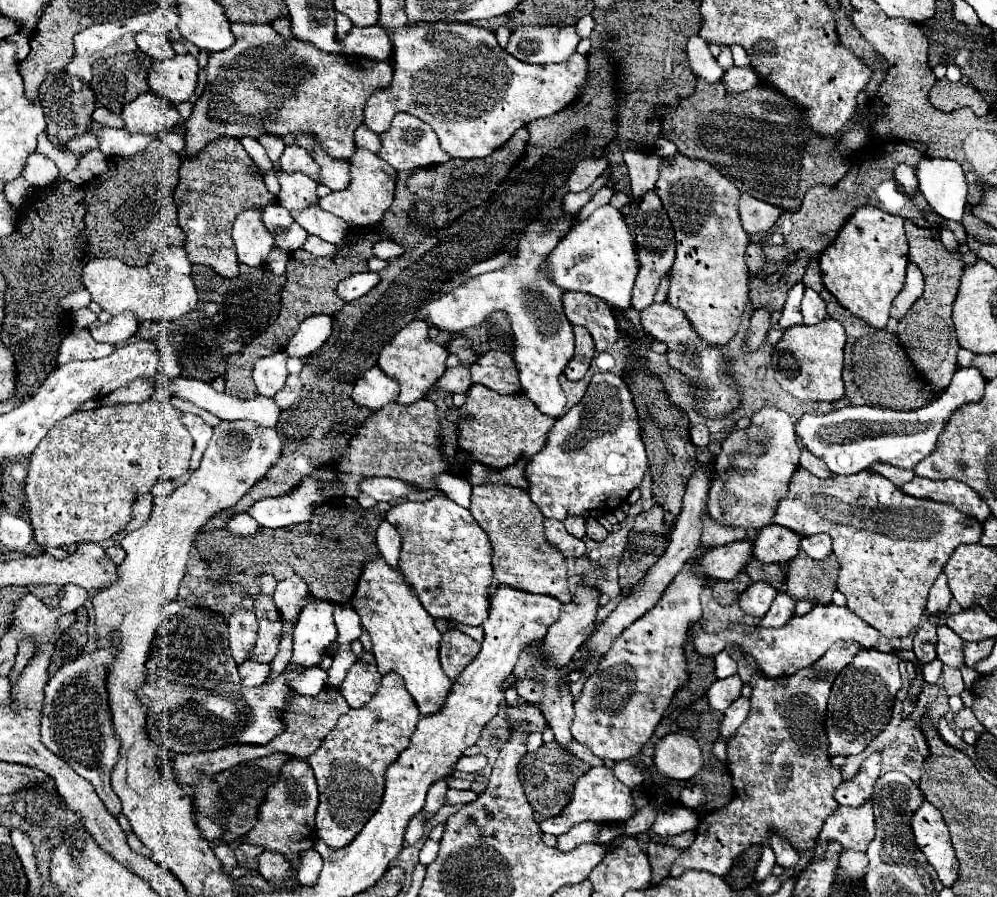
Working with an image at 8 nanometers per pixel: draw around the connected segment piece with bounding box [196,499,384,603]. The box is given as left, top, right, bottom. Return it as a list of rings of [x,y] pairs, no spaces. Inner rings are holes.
[[[338,499],[338,505],[328,501],[316,507],[310,521],[284,529],[258,527],[250,537],[232,535],[226,527],[200,533],[196,537],[196,547],[202,559],[212,559],[216,553],[228,555],[234,573],[242,573],[258,563],[286,563],[306,581],[312,595],[334,599],[334,603],[348,603],[354,595],[364,561],[380,553],[376,547],[376,527],[382,519],[384,513],[378,509],[362,509],[354,499]],[[360,519],[366,519],[368,525],[362,527]]]

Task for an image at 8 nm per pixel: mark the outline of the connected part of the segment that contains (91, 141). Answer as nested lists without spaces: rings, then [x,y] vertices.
[[[90,131],[90,133],[82,135],[82,137],[76,137],[76,141],[70,141],[70,143],[68,143],[68,149],[78,151],[78,153],[88,153],[88,151],[92,151],[92,149],[98,149],[98,145],[100,145],[98,135]]]

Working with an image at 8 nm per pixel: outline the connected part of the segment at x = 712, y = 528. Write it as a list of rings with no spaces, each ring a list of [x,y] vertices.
[[[710,517],[704,519],[704,535],[702,535],[702,545],[706,547],[718,547],[718,545],[726,545],[738,539],[744,539],[746,531],[744,529],[732,529],[732,527],[722,527],[710,521]]]

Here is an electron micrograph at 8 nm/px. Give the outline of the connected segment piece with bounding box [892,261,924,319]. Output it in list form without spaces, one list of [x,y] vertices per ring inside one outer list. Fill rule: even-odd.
[[[910,261],[908,269],[906,269],[904,287],[892,303],[892,317],[900,319],[910,309],[910,305],[922,295],[922,291],[924,291],[924,275],[920,273],[920,267]]]

